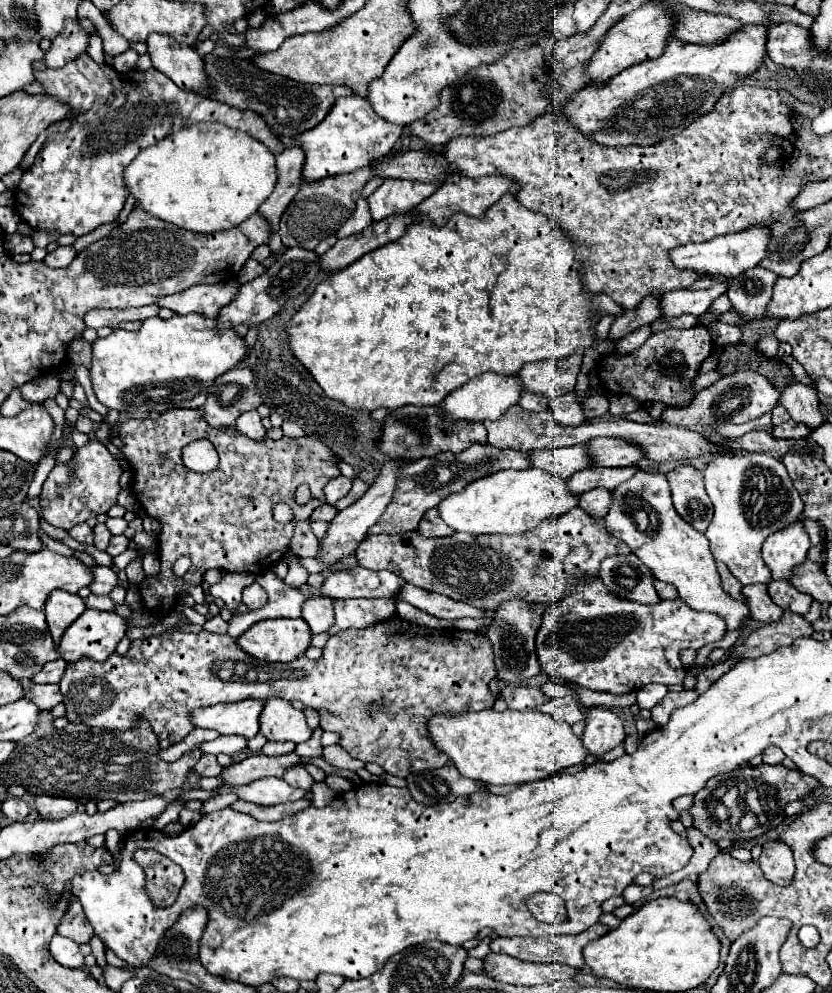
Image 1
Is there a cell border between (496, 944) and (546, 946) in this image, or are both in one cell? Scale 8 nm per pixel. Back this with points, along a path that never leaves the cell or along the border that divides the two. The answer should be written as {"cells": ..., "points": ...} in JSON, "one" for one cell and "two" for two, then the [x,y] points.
{"cells":"one","points":[[502,941]]}

